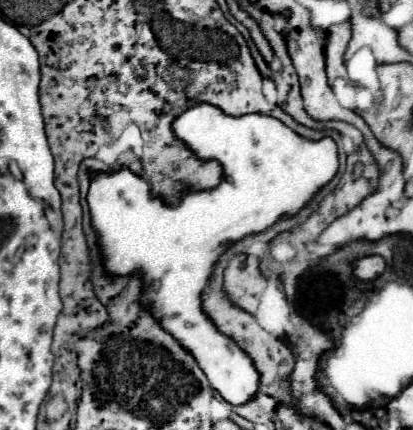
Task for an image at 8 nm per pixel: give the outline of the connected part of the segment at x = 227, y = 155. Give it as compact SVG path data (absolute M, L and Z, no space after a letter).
M197 104L183 112L173 122L175 136L183 140L199 158L217 160L223 166L223 180L213 190L189 192L181 198L179 206L165 206L159 198L153 198L145 178L135 176L129 170L119 170L113 174L97 174L91 178L91 188L87 194L91 222L99 234L99 244L103 248L103 260L109 274L127 276L127 272L143 272L143 304L151 308L153 316L161 326L171 332L199 362L207 374L211 386L229 402L245 404L255 398L259 390L259 372L247 356L229 336L221 334L213 320L203 312L203 294L211 280L211 272L221 258L221 254L245 236L261 234L275 222L295 216L311 198L333 180L339 168L337 144L325 136L321 140L307 140L287 128L283 122L263 114L245 114L239 118L219 112L211 104Z

